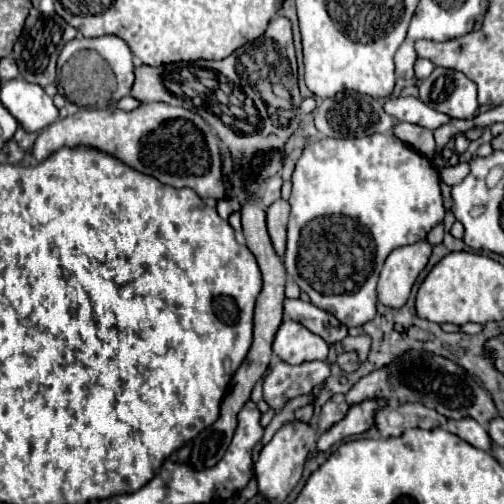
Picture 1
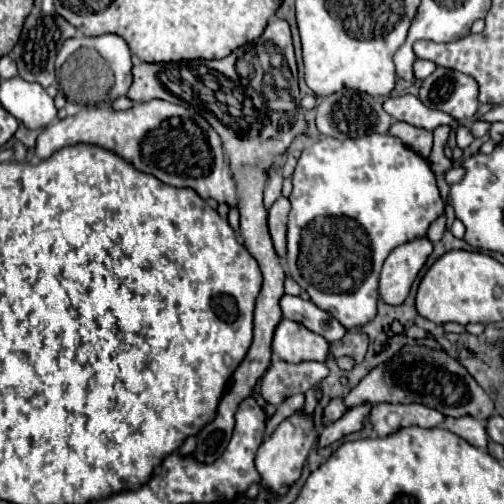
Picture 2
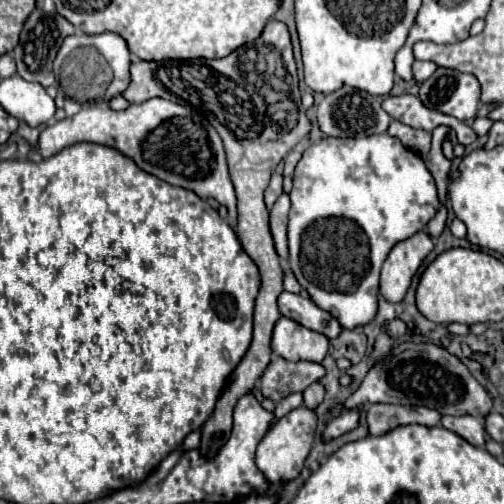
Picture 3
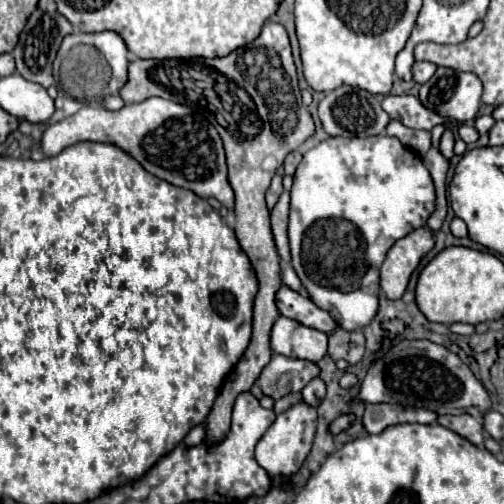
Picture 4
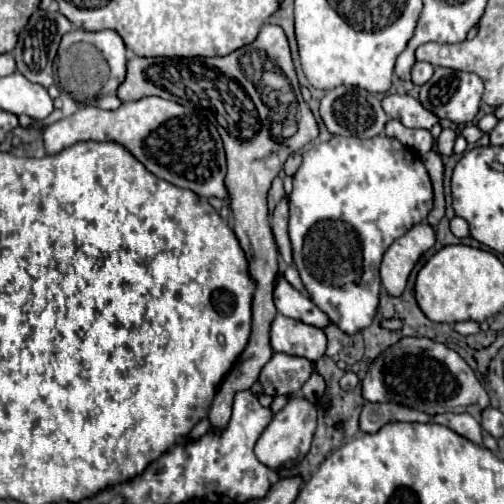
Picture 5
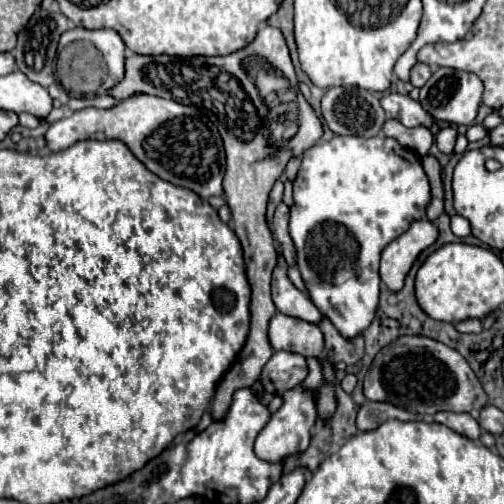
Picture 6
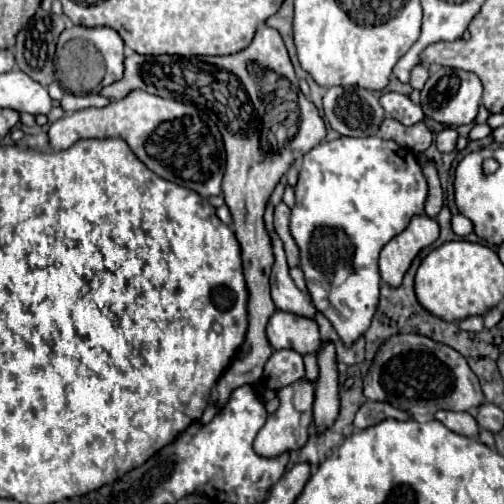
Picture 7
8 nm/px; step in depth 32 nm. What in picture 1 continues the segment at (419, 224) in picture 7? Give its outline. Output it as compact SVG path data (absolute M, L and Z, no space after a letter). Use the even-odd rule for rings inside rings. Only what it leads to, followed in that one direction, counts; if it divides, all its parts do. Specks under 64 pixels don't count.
M424 240L420 244L396 248L384 264L384 270L378 280L378 302L388 308L402 308L408 298L410 290L426 268L430 258L432 246Z

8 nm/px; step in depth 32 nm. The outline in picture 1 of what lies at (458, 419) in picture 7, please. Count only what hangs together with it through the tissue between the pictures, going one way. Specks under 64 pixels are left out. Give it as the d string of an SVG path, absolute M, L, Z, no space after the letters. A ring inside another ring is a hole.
M448 420L446 430L456 434L458 438L466 440L474 448L480 448L484 452L492 450L492 438L490 438L486 426L478 424L476 420Z

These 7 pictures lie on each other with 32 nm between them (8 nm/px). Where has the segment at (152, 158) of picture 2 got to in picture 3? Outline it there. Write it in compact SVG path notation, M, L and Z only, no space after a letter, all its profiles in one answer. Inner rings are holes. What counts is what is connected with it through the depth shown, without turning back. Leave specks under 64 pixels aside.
M152 98L142 104L130 104L126 110L114 112L112 108L82 108L78 114L46 126L38 138L38 152L42 158L50 158L66 146L78 142L94 142L110 146L132 158L136 166L172 186L188 188L200 198L214 198L228 206L230 217L237 220L237 198L234 184L228 174L222 140L212 124L194 110L180 104Z

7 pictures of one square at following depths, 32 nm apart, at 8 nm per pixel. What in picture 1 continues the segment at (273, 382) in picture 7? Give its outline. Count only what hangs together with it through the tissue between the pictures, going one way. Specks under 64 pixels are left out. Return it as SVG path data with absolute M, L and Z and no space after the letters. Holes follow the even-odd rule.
M276 362L264 380L264 402L274 412L280 412L290 398L308 394L314 384L324 382L328 376L330 368L326 362L304 362L298 366Z

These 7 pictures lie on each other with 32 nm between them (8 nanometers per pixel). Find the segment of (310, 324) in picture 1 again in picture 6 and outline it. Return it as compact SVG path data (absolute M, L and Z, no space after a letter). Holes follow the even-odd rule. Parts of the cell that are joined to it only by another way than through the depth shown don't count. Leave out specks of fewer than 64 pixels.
M278 248L278 266L272 278L272 300L278 308L278 312L292 316L292 318L300 318L306 320L310 324L320 324L326 316L314 306L314 302L302 294L298 288L294 288L294 284L288 280L286 276L286 264L284 258L280 256L280 248Z

